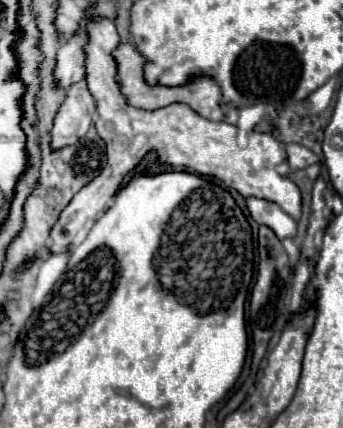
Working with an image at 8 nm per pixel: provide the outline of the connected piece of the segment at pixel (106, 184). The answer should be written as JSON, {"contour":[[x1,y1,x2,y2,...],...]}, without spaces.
{"contour":[[103,19,97,23,89,23,87,33,87,83,97,103,95,125,99,135,107,143,107,165,93,181,89,181,81,191,77,191,77,195,73,195,69,205,61,211,57,223,51,227,49,251,53,255,65,253,67,247,75,241,77,233,87,225,87,221,93,221,107,207,107,203,123,185,125,177,129,177,135,171,135,167,141,163,149,149,155,149,161,157,165,157,161,159,161,163,185,167,205,177,213,175,221,179,227,187,237,189,243,197,257,197,277,203,295,221,301,217,299,187,291,179,275,171,277,165,287,161,287,153,285,147,277,143,277,139,273,139,273,135,249,131,247,147,239,147,235,125,229,125,225,121,209,121,197,115,185,103,171,103,169,107,161,107,157,111,129,107,129,103,125,103,125,95,121,95,121,87,117,87,117,61,113,59,113,51,119,47,121,41,115,31,115,25,109,19]]}

